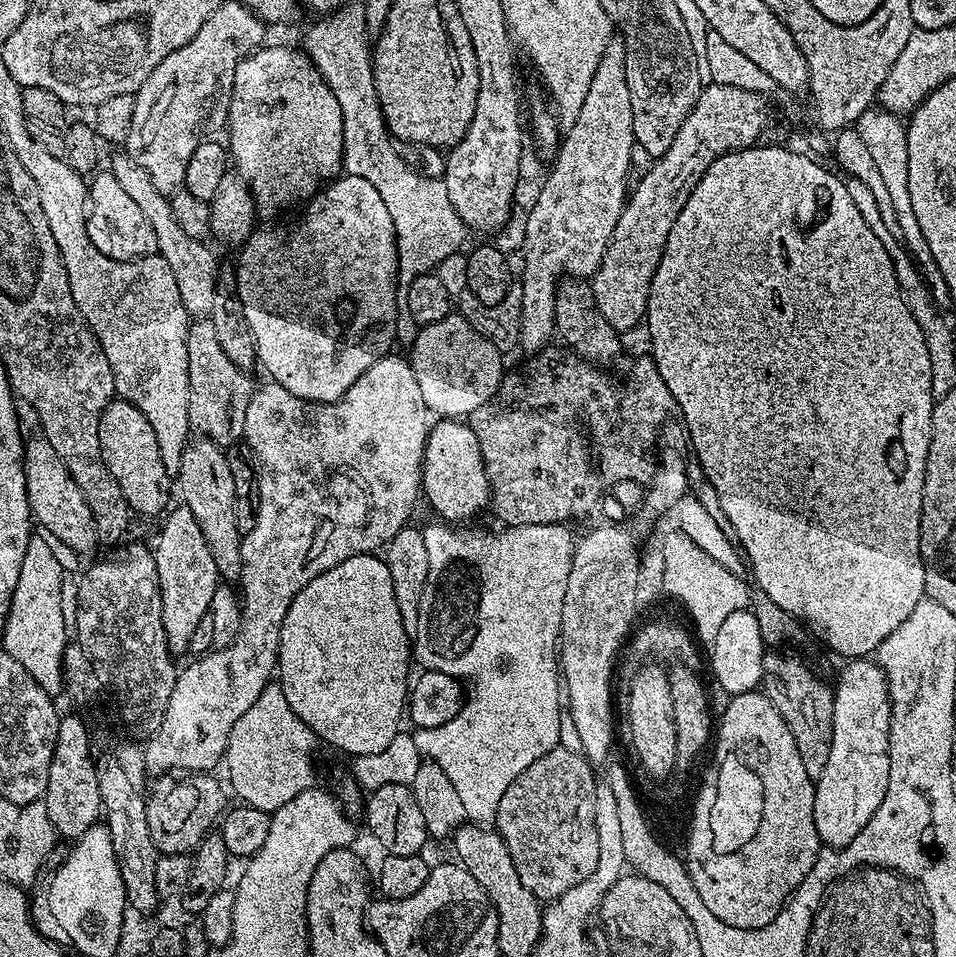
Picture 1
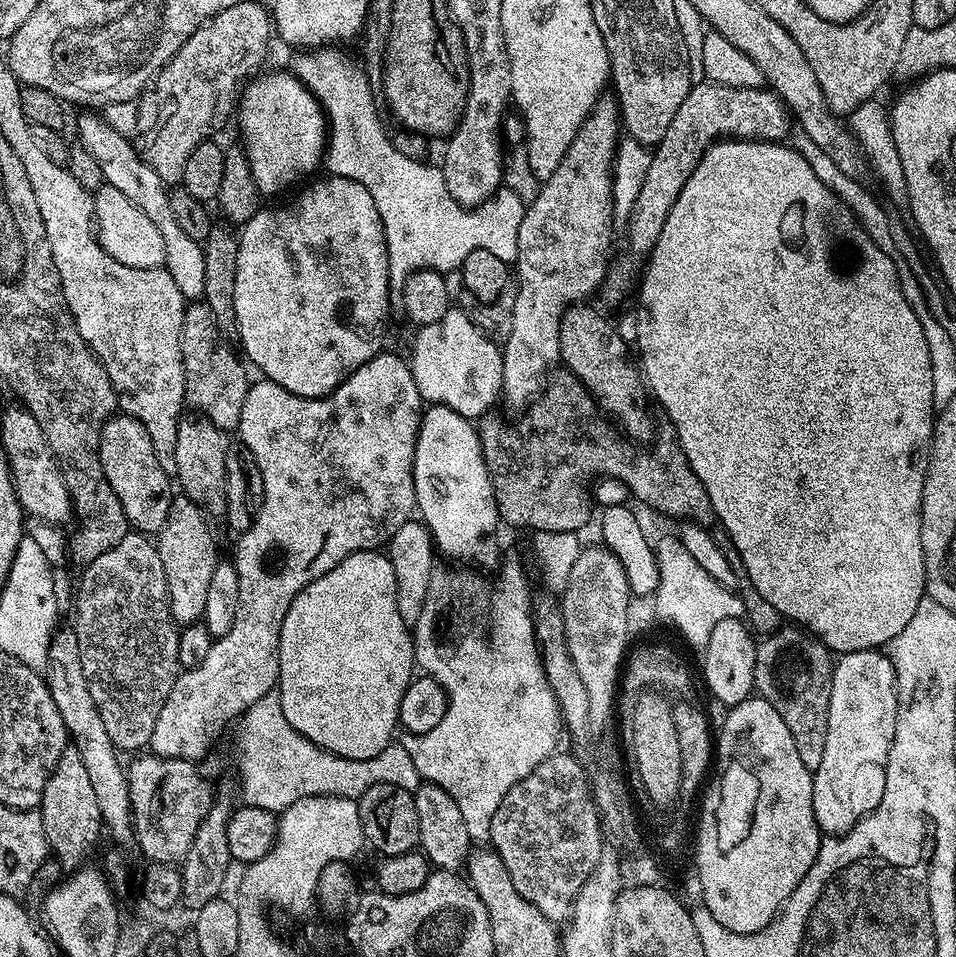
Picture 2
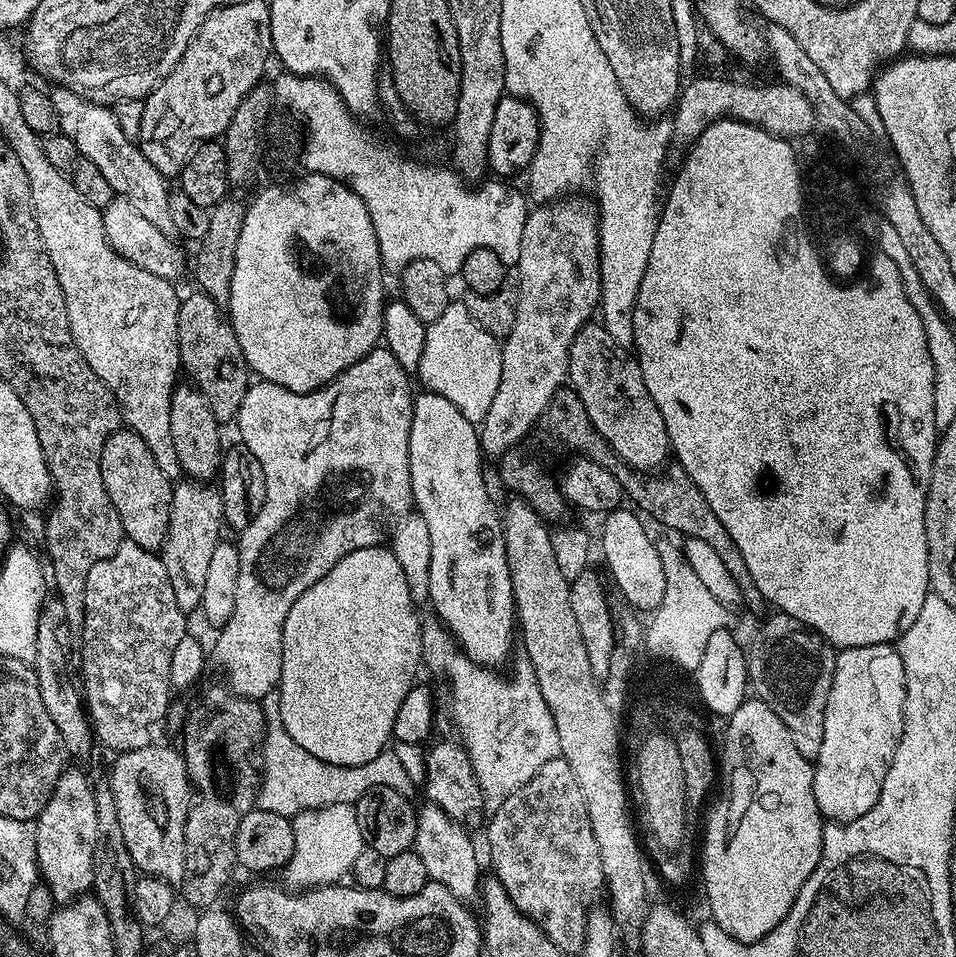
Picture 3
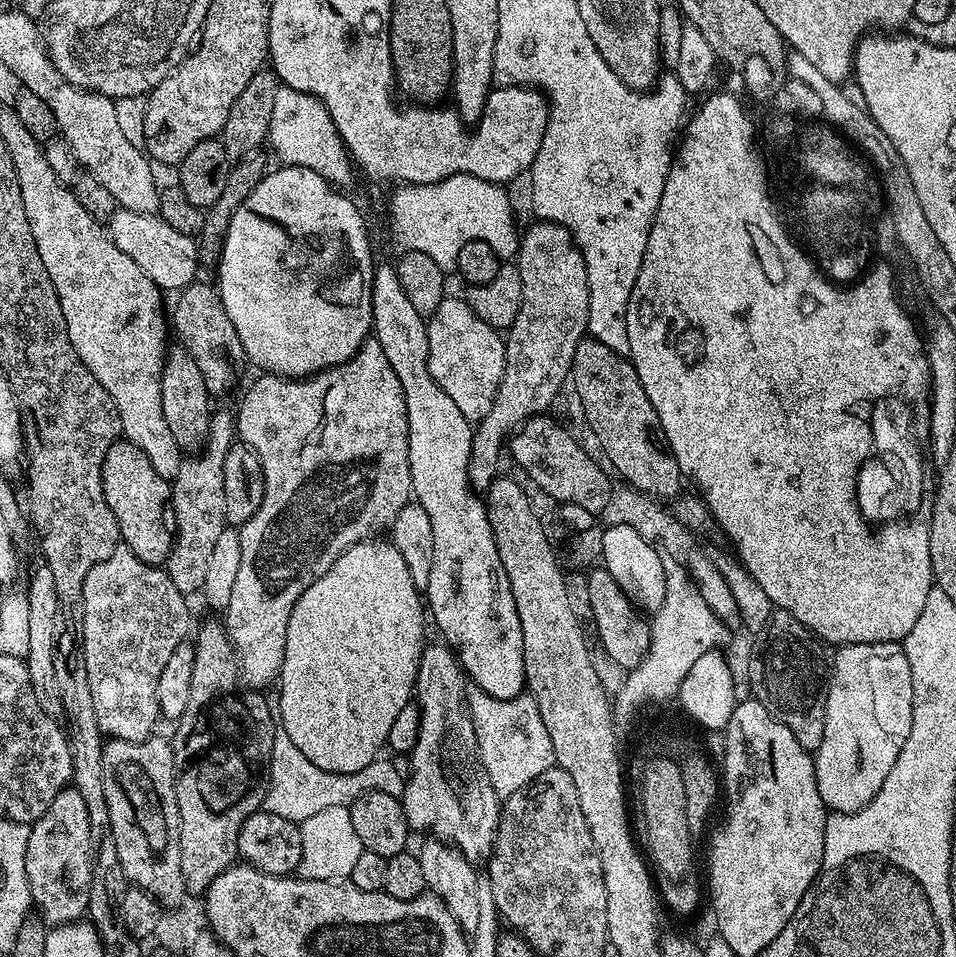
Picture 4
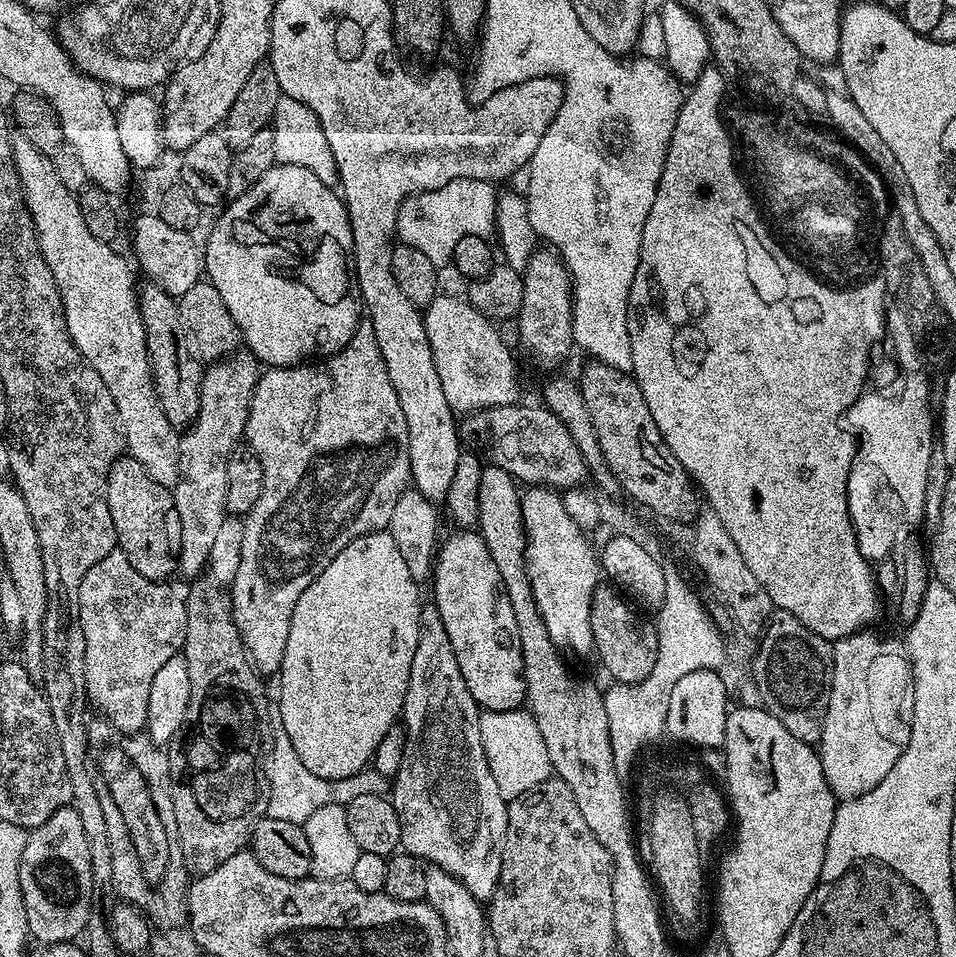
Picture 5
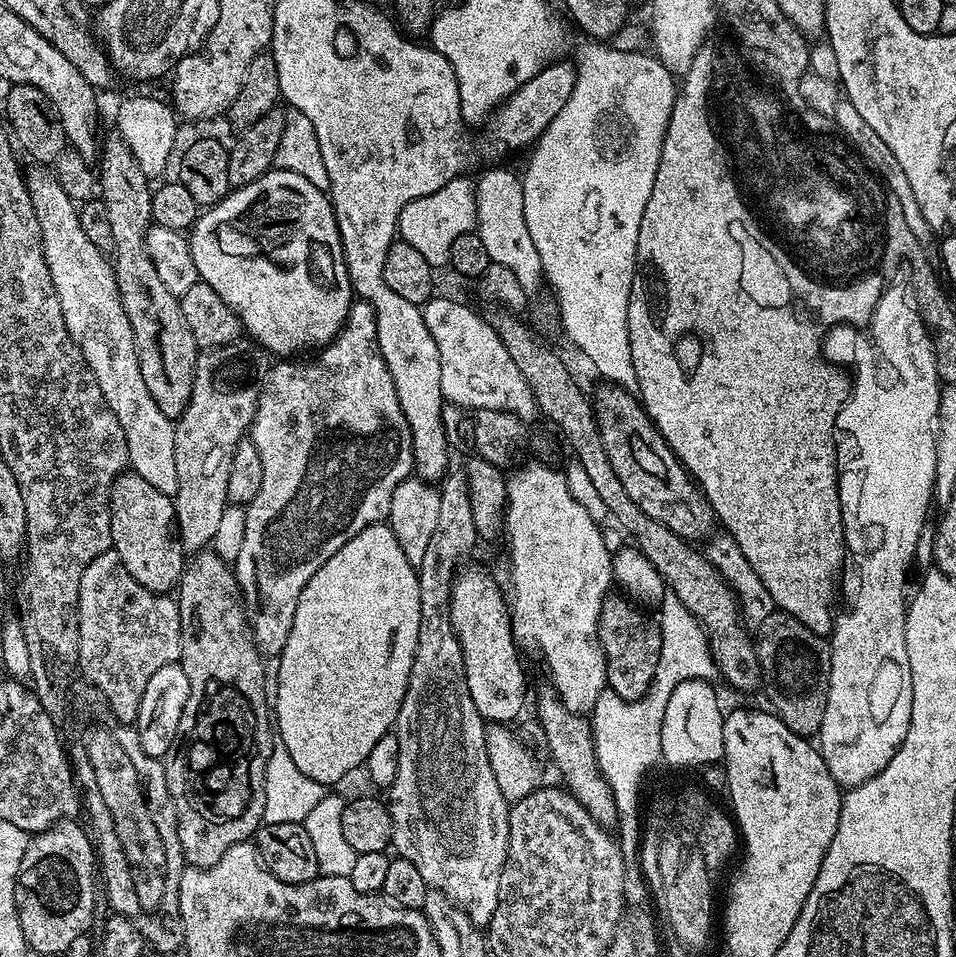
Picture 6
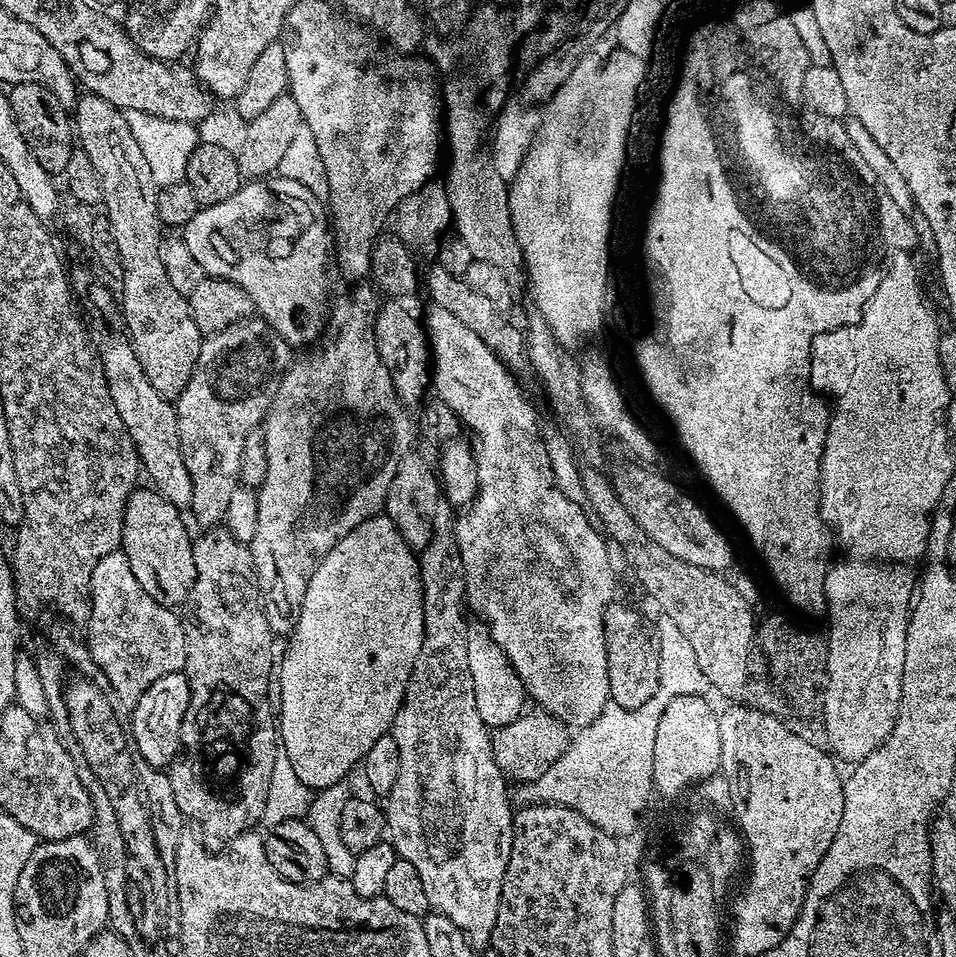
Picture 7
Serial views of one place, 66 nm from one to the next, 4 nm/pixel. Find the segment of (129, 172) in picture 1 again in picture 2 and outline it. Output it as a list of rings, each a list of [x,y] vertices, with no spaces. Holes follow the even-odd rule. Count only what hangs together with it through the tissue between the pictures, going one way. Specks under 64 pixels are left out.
[[[88,115],[92,116],[82,117],[76,128],[77,134],[80,135],[79,145],[94,154],[104,175],[105,185],[114,190],[122,190],[122,194],[126,194],[126,198],[130,198],[130,202],[134,202],[134,206],[138,206],[138,210],[142,210],[142,214],[146,214],[146,218],[150,218],[150,222],[158,226],[158,231],[162,234],[162,246],[166,246],[164,262],[170,278],[174,278],[178,290],[182,290],[185,301],[199,301],[206,290],[204,249],[201,241],[185,234],[174,219],[168,197],[169,185],[164,184],[162,178],[158,178],[154,170],[150,170],[150,166],[146,166],[146,162],[136,151],[135,143],[129,137],[118,134],[118,130],[110,127],[99,115]]]

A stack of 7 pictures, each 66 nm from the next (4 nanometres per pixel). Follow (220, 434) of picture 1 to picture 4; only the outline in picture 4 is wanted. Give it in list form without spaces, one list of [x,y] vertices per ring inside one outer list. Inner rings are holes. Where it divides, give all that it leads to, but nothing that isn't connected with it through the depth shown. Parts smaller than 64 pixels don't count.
[[[193,282],[175,297],[176,305],[170,308],[170,324],[180,335],[179,343],[194,358],[194,366],[202,370],[202,378],[206,378],[206,390],[213,396],[228,392],[236,384],[236,371],[240,368],[240,360],[245,359],[244,347],[238,338],[238,330],[234,330],[234,322],[230,322],[230,314],[222,306],[222,298],[215,287]]]

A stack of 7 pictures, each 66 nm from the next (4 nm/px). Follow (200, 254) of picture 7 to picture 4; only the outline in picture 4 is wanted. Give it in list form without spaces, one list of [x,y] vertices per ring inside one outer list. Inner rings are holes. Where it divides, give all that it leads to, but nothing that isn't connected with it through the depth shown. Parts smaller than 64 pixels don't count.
[[[293,164],[277,167],[277,172],[269,171],[258,182],[258,186],[251,192],[242,202],[242,206],[238,206],[234,210],[234,214],[228,219],[228,230],[224,235],[224,244],[220,247],[220,259],[218,261],[218,269],[220,268],[220,284],[218,283],[218,291],[222,298],[222,306],[226,310],[226,314],[230,314],[230,322],[234,322],[234,330],[238,330],[238,338],[244,347],[245,357],[260,367],[259,371],[264,374],[273,376],[282,376],[290,380],[302,380],[310,376],[316,375],[317,372],[324,372],[327,368],[338,366],[342,362],[346,362],[356,351],[364,344],[365,340],[373,335],[372,330],[372,274],[374,271],[374,263],[372,264],[372,244],[368,241],[368,228],[364,225],[364,216],[360,213],[360,208],[348,196],[343,196],[343,191],[337,190],[333,185],[329,184],[326,178],[322,178],[318,174],[314,174],[314,170],[306,170],[299,168]]]

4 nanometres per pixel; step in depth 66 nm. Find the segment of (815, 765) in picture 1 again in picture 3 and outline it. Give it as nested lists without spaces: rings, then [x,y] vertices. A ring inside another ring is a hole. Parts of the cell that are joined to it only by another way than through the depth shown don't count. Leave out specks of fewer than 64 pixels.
[[[777,611],[772,615],[776,616],[761,626],[752,645],[746,648],[750,688],[755,699],[770,706],[770,710],[782,718],[786,730],[790,730],[790,738],[794,738],[798,754],[815,761],[818,750],[822,750],[826,706],[836,673],[837,649],[786,613]]]

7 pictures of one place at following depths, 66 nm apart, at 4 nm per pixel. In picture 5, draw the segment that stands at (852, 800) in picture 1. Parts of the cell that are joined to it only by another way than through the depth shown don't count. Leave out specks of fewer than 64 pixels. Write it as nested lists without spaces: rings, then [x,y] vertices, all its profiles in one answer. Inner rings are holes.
[[[861,630],[855,632],[853,636],[846,637],[845,640],[835,641],[832,649],[832,689],[830,690],[830,702],[826,710],[824,729],[820,735],[820,743],[818,745],[820,761],[822,762],[822,774],[826,774],[826,782],[833,794],[840,800],[852,800],[855,796],[861,796],[870,790],[874,790],[874,786],[878,786],[878,782],[882,782],[882,778],[886,778],[886,774],[890,774],[890,770],[894,767],[894,762],[898,762],[902,750],[910,742],[910,730],[912,729],[913,718],[914,682],[912,681],[912,664],[908,661],[905,645],[901,641],[899,644],[896,640],[879,640],[872,633],[872,630]]]

